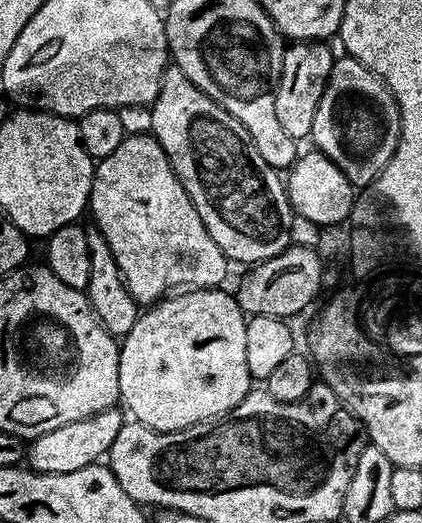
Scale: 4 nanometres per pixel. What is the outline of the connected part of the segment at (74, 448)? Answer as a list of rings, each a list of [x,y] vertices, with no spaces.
[[[119,407],[107,408],[78,422],[66,422],[66,426],[58,426],[58,430],[50,430],[35,437],[27,445],[27,467],[42,474],[71,474],[74,470],[82,470],[82,466],[103,461],[110,446],[114,446],[114,438],[118,438],[118,430],[122,430],[125,422],[125,413]]]

